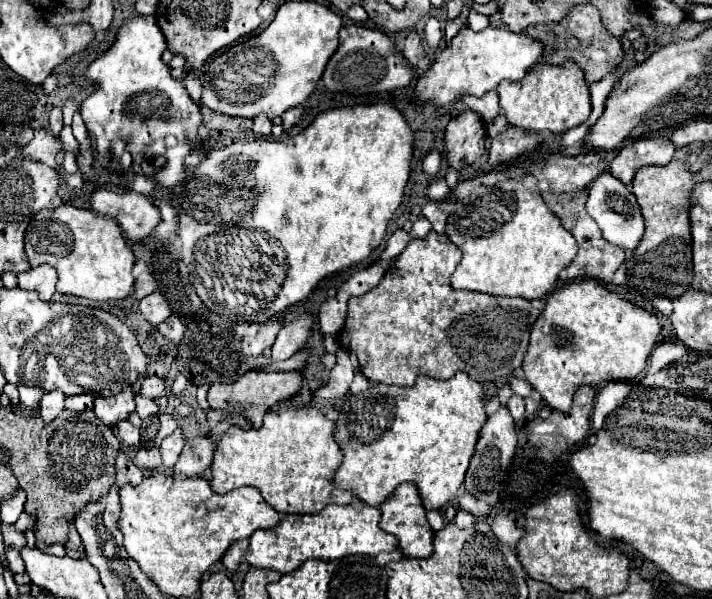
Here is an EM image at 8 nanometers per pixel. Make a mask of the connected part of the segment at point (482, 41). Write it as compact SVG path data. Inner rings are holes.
M470 28L460 30L448 44L438 52L438 58L430 62L430 68L418 78L412 100L418 104L434 102L438 106L460 102L464 96L484 96L494 90L500 80L518 80L530 66L538 62L542 46L528 34L516 34L504 28L486 28L472 32Z

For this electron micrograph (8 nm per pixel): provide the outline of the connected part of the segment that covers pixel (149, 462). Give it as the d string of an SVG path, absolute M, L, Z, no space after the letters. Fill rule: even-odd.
M140 448L132 460L138 468L144 468L144 470L152 470L152 468L158 468L162 464L158 448L150 448L150 450Z

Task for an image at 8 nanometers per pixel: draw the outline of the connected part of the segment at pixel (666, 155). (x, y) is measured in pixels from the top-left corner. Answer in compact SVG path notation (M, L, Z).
M642 138L622 146L622 150L610 160L608 172L624 182L632 184L632 178L640 166L648 164L668 164L674 156L674 146L668 138Z

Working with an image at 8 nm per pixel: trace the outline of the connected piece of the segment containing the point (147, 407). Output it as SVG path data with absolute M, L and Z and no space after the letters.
M136 396L136 412L140 414L140 418L148 418L154 416L158 412L158 404L146 396Z

